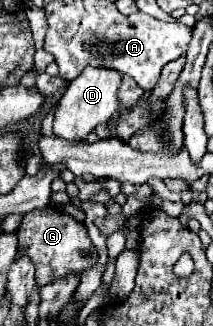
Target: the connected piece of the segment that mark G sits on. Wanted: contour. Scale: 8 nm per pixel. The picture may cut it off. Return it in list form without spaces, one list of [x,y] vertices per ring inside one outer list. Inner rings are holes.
[[[53,207],[27,213],[17,229],[17,237],[19,237],[19,251],[27,253],[37,267],[35,273],[37,285],[47,285],[73,271],[83,273],[97,263],[97,251],[93,249],[93,243],[87,235],[87,227],[69,215],[59,215],[57,209]],[[83,249],[89,249],[93,253],[89,257],[83,257],[81,255]]]

